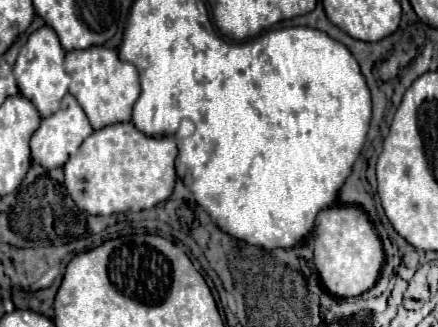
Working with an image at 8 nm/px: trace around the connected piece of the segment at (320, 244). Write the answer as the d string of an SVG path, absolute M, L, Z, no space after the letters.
M330 206L322 210L314 226L314 264L326 290L338 298L354 298L370 290L385 262L380 238L366 212L356 206Z

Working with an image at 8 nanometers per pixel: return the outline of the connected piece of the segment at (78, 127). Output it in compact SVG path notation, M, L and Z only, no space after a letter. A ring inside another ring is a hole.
M66 94L60 102L60 108L56 114L44 118L40 122L40 128L36 130L36 134L32 136L30 142L30 150L32 150L32 160L44 168L56 168L56 166L64 166L66 160L78 150L78 146L92 134L92 126L84 114L84 110L78 106L76 98L72 94Z

